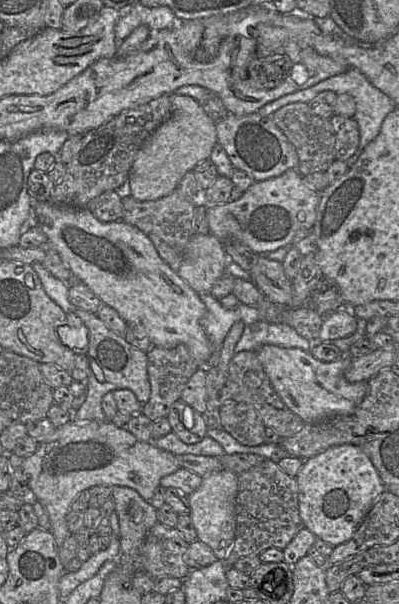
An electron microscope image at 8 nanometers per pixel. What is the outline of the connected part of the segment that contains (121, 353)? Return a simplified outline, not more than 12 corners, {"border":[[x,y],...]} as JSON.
{"border":[[77,308],[88,329],[87,397],[72,421],[105,421],[118,389],[150,398],[147,355]]}

